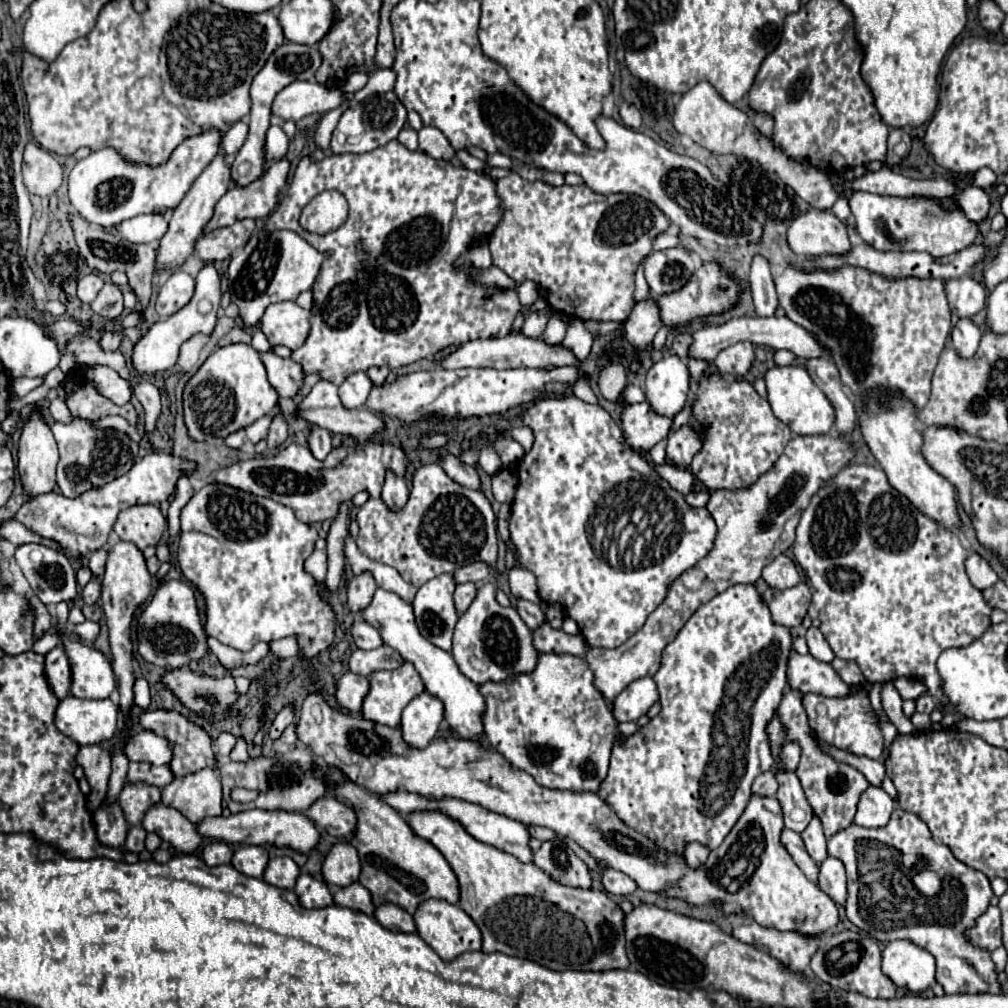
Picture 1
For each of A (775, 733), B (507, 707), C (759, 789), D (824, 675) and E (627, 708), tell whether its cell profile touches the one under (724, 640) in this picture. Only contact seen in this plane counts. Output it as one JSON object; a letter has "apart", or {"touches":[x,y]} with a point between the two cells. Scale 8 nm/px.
{"A":{"touches":[769,738]},"B":{"touches":[608,767]},"C":{"touches":[756,777]},"D":{"touches":[786,669]},"E":{"touches":[657,688]}}

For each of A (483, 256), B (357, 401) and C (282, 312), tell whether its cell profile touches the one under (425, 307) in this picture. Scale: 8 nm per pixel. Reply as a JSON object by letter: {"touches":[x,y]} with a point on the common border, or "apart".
{"A":{"touches":[461,255]},"B":{"touches":[350,375]},"C":{"touches":[308,333]}}

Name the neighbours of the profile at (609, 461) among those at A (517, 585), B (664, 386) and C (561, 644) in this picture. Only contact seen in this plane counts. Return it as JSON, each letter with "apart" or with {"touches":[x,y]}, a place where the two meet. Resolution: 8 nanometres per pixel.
{"A":{"touches":[533,575]},"B":"apart","C":{"touches":[584,638]}}

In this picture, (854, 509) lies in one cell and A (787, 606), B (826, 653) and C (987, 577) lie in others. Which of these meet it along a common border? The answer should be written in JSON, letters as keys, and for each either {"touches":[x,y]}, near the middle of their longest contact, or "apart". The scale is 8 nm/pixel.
{"A":{"touches":[810,594]},"B":{"touches":[826,641]},"C":{"touches":[967,574]}}

